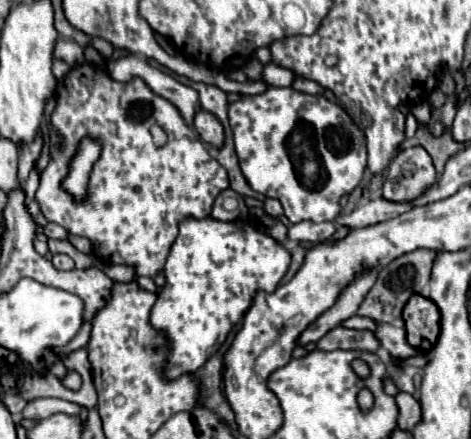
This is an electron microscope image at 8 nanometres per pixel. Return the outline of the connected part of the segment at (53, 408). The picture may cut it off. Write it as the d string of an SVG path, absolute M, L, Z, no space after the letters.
M38 398L38 400L30 400L26 404L26 408L22 410L22 416L26 420L32 420L34 416L52 416L52 414L66 414L66 416L78 416L80 414L80 406L72 404L68 400L62 398Z

